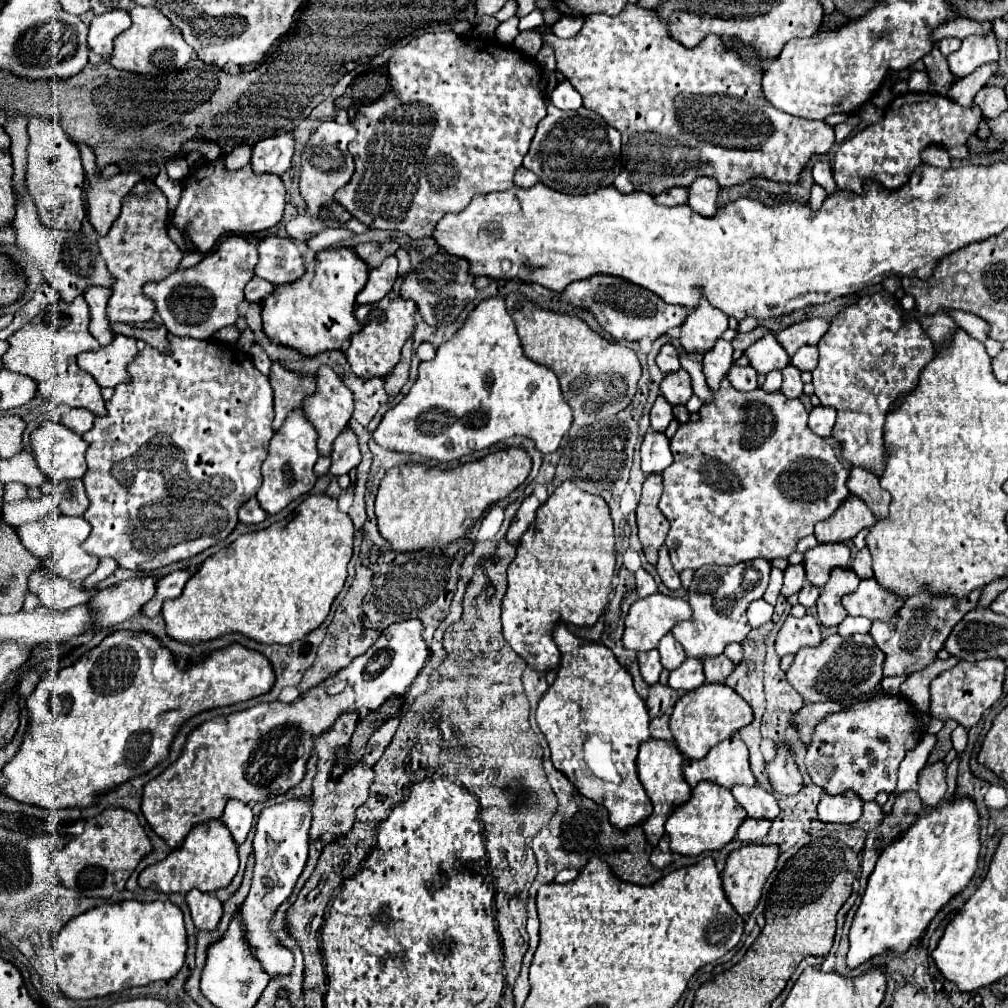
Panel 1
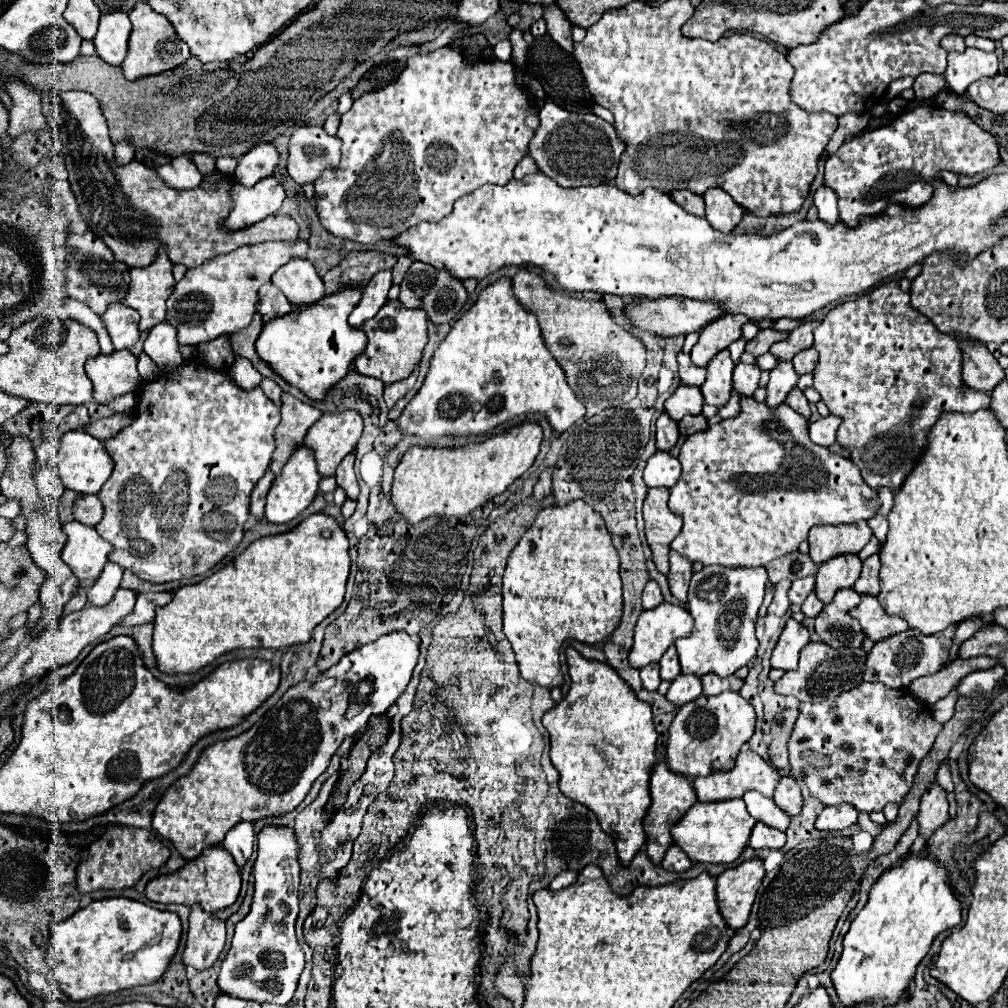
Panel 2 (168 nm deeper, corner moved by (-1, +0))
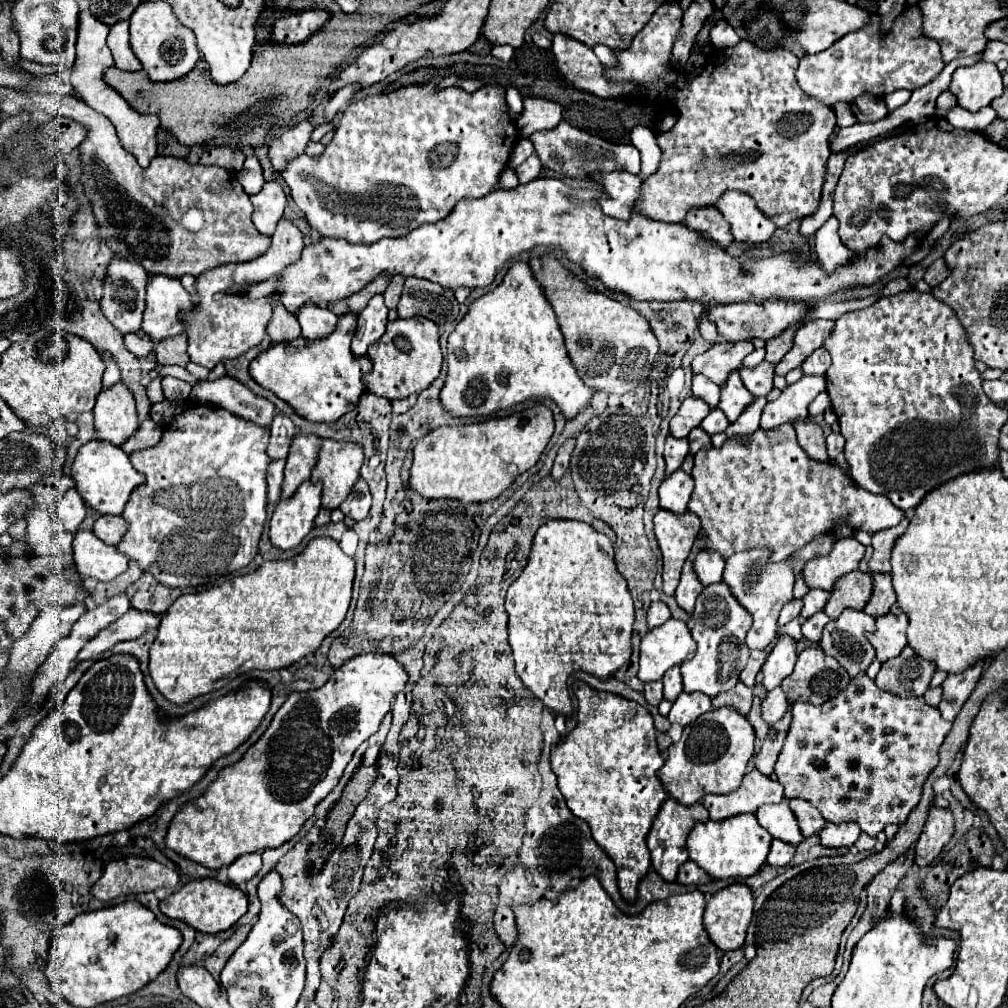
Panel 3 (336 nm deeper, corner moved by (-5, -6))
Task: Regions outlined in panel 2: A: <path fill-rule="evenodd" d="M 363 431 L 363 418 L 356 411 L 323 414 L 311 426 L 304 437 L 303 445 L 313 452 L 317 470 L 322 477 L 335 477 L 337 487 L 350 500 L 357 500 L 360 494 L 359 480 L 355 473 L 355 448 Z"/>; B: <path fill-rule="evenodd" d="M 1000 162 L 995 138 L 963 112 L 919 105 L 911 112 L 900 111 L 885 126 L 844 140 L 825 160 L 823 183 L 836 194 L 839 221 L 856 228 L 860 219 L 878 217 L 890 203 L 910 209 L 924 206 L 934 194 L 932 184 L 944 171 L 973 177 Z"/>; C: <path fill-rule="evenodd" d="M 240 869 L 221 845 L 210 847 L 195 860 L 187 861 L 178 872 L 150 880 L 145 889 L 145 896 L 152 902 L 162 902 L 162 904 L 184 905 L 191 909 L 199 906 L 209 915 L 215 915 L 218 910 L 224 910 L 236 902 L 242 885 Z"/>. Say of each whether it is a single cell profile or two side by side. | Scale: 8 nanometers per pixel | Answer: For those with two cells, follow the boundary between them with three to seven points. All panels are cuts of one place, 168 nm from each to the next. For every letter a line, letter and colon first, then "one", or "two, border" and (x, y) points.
A: two, border (354, 452), (352, 451), (340, 462), (335, 471), (335, 476)
B: one
C: one

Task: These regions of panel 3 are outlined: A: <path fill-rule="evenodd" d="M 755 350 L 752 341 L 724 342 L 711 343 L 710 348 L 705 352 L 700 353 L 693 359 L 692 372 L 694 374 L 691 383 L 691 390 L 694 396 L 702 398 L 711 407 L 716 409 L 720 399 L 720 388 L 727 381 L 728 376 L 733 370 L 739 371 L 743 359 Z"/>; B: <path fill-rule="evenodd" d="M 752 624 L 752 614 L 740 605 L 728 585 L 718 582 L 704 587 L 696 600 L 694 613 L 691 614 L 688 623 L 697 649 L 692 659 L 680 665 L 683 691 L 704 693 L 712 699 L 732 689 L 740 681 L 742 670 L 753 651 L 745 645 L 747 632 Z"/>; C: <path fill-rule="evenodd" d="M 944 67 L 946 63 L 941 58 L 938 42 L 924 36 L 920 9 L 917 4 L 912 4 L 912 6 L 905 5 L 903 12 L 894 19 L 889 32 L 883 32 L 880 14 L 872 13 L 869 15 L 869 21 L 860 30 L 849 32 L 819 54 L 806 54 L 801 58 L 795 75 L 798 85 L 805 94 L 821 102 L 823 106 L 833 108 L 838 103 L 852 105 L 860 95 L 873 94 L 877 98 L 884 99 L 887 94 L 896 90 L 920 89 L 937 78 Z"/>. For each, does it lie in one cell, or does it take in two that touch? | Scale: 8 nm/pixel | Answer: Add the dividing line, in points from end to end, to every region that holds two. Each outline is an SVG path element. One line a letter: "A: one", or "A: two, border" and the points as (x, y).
A: two, border (694, 375), (700, 373), (720, 386)
B: one
C: one

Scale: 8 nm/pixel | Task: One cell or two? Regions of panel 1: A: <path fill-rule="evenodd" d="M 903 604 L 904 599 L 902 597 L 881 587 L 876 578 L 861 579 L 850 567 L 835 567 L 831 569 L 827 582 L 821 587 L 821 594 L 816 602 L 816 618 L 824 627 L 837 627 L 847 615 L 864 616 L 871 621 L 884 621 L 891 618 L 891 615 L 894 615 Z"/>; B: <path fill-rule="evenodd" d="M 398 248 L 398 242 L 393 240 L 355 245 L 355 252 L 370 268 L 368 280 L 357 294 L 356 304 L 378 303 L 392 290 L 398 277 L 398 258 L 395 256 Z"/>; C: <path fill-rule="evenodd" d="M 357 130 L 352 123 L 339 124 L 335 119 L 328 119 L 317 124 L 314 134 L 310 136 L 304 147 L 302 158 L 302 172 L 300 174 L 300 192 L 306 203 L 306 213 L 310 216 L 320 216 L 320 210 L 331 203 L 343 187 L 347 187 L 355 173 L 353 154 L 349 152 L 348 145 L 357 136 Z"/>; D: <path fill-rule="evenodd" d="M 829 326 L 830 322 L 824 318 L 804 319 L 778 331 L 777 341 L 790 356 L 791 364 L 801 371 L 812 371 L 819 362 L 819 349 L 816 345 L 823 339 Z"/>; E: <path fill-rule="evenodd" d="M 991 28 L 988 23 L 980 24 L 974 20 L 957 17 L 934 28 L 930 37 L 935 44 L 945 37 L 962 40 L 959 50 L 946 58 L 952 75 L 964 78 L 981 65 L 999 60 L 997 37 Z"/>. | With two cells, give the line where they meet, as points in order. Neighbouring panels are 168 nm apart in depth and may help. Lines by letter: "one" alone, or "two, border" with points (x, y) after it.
A: two, border (861, 579), (858, 586), (841, 599), (844, 610), (848, 614)
B: two, border (394, 255), (389, 255), (378, 266), (370, 269)
C: one
D: two, border (815, 345), (813, 343), (805, 343), (790, 357)
E: two, border (990, 28), (984, 34), (970, 34), (962, 40)

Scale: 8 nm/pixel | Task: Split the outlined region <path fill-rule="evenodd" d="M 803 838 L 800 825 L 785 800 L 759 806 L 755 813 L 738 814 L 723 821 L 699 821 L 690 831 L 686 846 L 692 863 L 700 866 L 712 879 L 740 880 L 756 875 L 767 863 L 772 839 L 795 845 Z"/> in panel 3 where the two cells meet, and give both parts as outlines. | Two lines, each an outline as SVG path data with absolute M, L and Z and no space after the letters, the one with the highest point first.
M787 800L778 804L759 806L755 816L760 826L772 835L772 839L795 845L805 838Z
M755 813L738 814L723 821L699 821L687 838L689 859L712 879L740 880L759 873L767 863L772 835L760 826Z

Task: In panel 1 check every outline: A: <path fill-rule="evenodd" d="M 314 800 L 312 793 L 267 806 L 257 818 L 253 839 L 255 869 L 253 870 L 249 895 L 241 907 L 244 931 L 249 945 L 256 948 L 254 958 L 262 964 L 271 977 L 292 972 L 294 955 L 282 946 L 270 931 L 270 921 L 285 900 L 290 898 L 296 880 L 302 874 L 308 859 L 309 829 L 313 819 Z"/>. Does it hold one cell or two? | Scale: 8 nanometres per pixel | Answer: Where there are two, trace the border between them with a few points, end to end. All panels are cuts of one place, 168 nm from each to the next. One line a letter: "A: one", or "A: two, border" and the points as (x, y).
A: one

